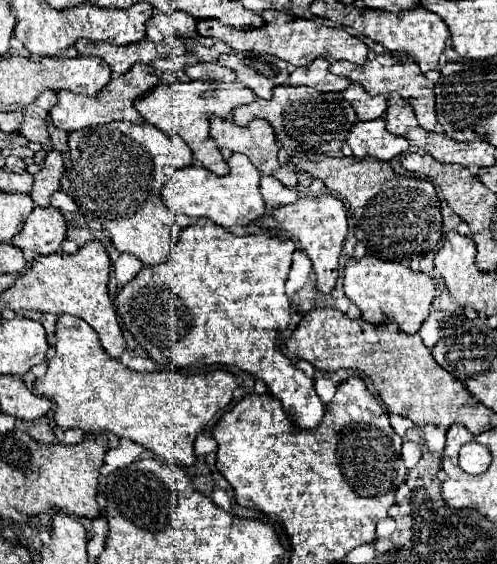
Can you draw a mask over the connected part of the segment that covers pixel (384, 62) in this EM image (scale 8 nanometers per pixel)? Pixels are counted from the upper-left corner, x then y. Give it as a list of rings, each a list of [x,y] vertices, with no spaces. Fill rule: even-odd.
[[[380,53],[380,55],[376,55],[372,61],[368,61],[368,63],[362,65],[362,67],[354,67],[354,65],[348,63],[348,61],[334,61],[334,63],[330,65],[330,71],[336,73],[336,75],[348,77],[352,83],[360,83],[370,95],[388,95],[388,93],[392,93],[392,91],[398,93],[400,97],[404,97],[404,99],[412,105],[412,109],[414,109],[414,113],[416,113],[416,117],[418,117],[418,123],[420,123],[424,129],[428,129],[428,131],[438,131],[436,109],[434,109],[434,99],[436,99],[436,95],[434,95],[434,83],[430,83],[430,81],[422,75],[422,71],[418,69],[418,65],[416,65],[414,61],[410,61],[410,59],[402,61],[402,59],[394,57],[392,53]]]

